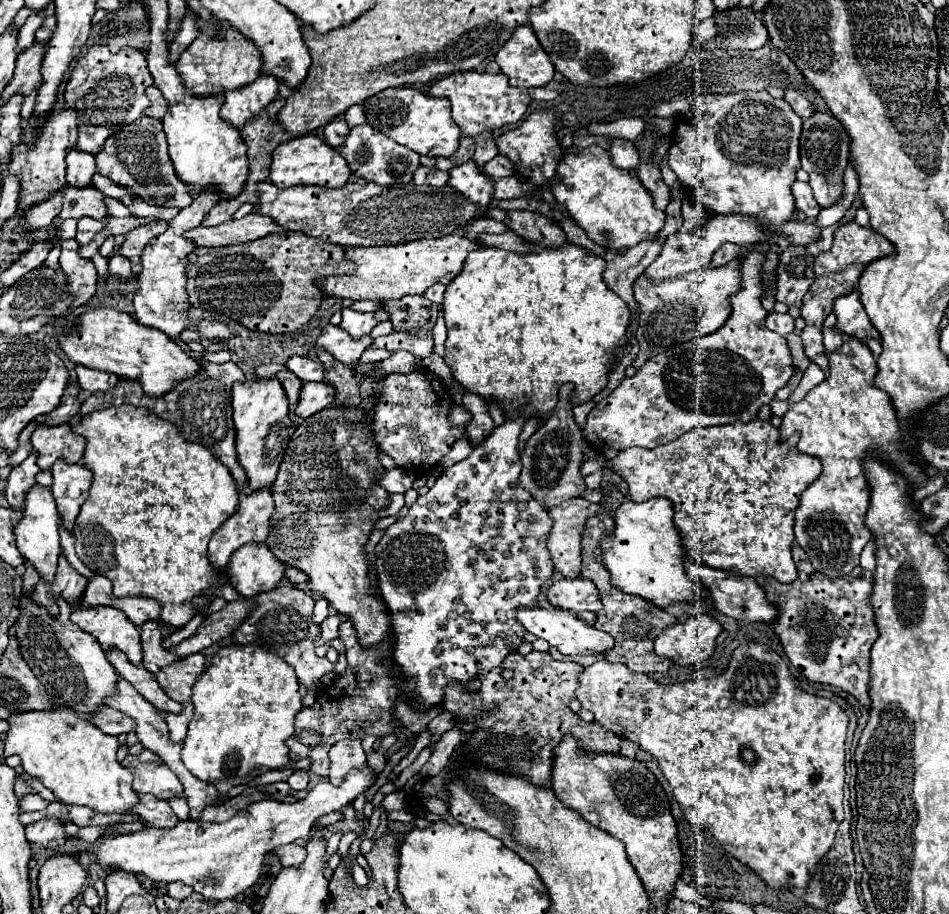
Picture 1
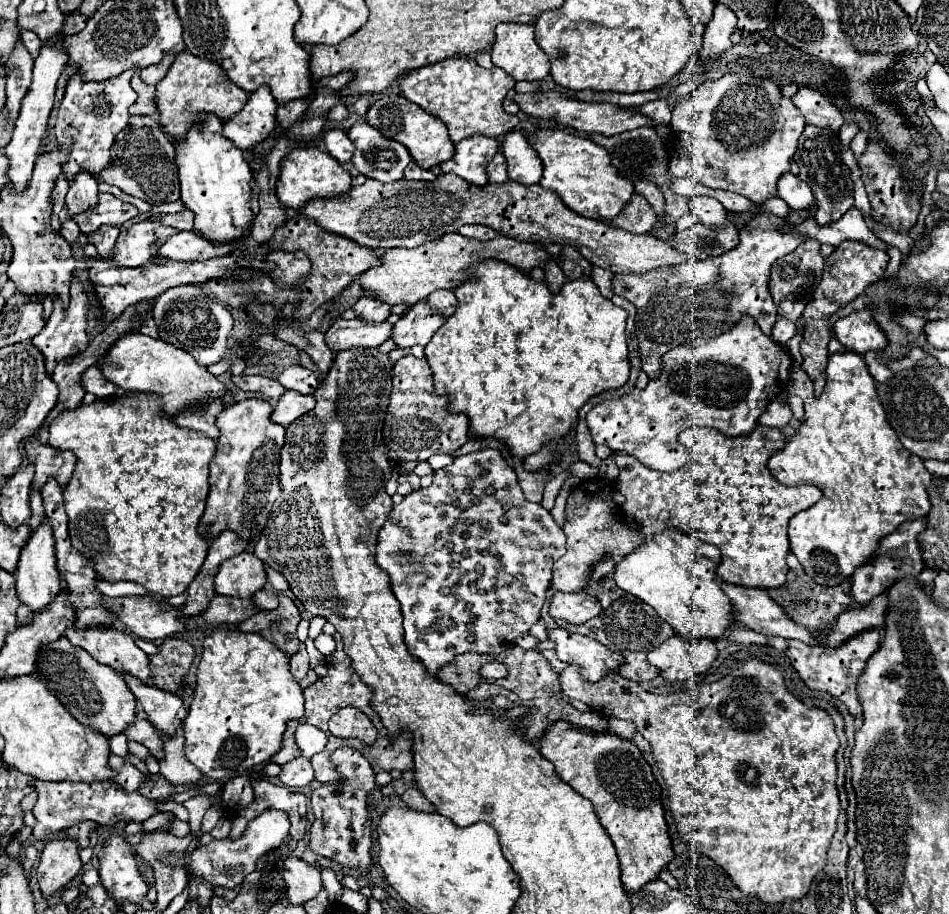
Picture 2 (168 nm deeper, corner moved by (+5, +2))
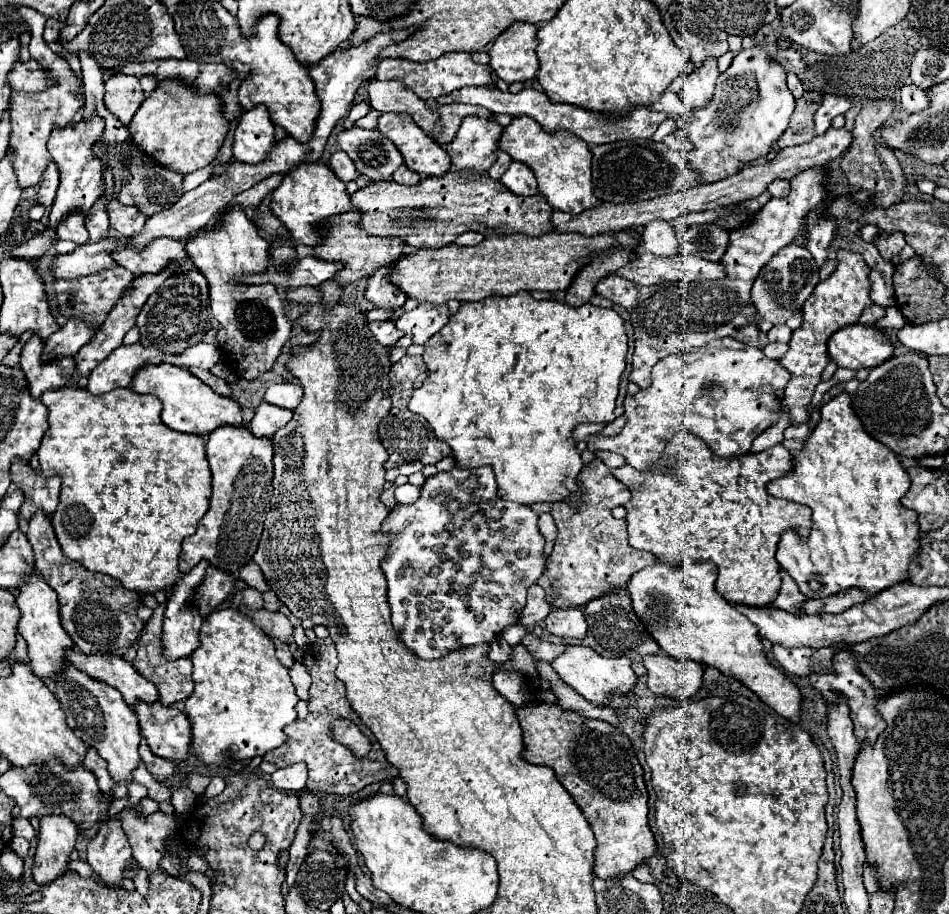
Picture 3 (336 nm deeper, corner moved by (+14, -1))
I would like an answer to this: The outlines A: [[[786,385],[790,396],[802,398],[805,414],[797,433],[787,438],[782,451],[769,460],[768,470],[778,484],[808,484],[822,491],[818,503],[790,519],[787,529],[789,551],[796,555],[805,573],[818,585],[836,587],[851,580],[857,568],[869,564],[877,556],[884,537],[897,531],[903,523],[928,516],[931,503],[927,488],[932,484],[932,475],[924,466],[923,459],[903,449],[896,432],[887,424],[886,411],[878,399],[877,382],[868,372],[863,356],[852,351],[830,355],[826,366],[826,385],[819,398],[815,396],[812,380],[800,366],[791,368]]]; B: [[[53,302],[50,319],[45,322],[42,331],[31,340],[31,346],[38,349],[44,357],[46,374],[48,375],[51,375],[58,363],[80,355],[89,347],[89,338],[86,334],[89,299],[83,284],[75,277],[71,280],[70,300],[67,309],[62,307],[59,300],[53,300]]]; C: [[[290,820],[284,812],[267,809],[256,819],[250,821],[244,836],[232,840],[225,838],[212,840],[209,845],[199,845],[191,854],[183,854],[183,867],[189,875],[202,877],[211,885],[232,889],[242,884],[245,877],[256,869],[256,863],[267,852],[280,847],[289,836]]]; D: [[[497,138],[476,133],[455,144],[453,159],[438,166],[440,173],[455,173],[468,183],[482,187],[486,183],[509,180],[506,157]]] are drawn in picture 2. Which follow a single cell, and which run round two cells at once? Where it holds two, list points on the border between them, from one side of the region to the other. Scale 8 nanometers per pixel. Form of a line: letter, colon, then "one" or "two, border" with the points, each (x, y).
A: one
B: one
C: one
D: two, border (499, 149), (486, 166), (486, 174), (489, 181)

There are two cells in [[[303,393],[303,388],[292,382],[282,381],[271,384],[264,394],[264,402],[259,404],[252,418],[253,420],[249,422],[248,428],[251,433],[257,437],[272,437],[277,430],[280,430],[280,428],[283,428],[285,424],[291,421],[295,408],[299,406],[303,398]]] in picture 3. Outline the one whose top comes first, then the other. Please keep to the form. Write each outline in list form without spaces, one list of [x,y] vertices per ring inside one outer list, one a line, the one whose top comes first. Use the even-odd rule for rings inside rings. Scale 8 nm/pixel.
[[[282,381],[273,383],[264,394],[265,403],[275,404],[280,408],[295,410],[303,398],[304,390],[298,384]]]
[[[261,402],[255,411],[253,420],[249,422],[248,428],[257,437],[272,437],[277,430],[283,428],[291,421],[293,410],[280,408],[275,404]]]

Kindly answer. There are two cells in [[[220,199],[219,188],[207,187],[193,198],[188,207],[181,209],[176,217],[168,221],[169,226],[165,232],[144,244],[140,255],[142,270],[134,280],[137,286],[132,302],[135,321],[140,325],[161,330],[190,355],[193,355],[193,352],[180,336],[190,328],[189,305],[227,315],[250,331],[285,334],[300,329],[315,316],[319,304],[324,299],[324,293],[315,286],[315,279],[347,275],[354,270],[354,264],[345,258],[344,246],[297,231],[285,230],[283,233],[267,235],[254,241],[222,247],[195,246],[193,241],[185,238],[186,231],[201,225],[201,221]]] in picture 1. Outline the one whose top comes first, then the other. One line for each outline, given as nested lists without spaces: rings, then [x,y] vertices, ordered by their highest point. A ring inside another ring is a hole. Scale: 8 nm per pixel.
[[[207,187],[200,191],[198,196],[193,198],[188,207],[181,209],[176,217],[169,222],[168,229],[150,239],[144,244],[140,255],[142,270],[139,276],[135,277],[135,294],[133,295],[134,319],[140,325],[153,327],[161,330],[162,333],[173,339],[179,347],[190,355],[188,343],[182,340],[180,334],[190,328],[189,308],[190,303],[186,295],[186,257],[196,246],[193,241],[185,238],[186,231],[201,225],[204,217],[220,201],[220,191],[217,187]]]
[[[284,231],[283,233],[275,233],[267,235],[254,241],[246,241],[245,243],[236,243],[233,245],[227,245],[222,247],[203,247],[196,246],[186,257],[186,295],[188,302],[193,307],[199,307],[210,312],[220,313],[221,315],[227,315],[233,321],[236,321],[242,327],[250,329],[250,331],[269,333],[269,334],[285,334],[300,329],[302,325],[305,325],[308,321],[315,316],[319,304],[324,299],[324,293],[318,287],[315,286],[315,279],[330,277],[330,276],[341,276],[352,273],[354,270],[354,264],[345,258],[344,246],[336,245],[336,243],[328,243],[323,239],[309,237],[305,233],[297,231]]]

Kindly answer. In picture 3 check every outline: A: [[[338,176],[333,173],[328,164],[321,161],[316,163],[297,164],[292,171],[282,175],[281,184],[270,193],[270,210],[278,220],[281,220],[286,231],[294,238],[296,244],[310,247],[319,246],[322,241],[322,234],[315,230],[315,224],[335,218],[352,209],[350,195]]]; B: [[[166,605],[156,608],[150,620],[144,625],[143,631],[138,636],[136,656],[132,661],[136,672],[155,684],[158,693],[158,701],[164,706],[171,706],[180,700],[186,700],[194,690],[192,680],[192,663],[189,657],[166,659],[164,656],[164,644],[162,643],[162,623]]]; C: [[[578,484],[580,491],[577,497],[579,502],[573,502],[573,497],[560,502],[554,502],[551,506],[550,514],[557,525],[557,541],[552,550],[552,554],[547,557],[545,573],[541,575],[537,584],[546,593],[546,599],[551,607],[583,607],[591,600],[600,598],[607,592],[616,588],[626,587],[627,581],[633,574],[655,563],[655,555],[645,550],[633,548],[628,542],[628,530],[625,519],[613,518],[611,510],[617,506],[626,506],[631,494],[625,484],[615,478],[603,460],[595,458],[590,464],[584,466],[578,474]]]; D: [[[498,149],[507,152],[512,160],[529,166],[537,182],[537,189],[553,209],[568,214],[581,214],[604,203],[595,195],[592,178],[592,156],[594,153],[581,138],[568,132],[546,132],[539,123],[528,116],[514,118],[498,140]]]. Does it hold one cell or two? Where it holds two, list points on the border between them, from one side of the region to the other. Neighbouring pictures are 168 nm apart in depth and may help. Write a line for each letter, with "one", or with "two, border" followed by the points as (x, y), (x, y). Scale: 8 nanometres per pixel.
A: one
B: one
C: one
D: one

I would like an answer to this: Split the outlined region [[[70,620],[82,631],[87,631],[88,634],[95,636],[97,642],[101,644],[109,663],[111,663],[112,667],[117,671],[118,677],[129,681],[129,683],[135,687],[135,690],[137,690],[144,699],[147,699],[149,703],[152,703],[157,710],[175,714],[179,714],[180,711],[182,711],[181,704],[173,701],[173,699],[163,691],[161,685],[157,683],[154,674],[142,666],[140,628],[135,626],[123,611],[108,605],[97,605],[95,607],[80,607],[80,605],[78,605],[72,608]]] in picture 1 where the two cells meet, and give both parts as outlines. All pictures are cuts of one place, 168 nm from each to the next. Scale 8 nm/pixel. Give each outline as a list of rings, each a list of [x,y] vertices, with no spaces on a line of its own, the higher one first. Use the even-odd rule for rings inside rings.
[[[78,605],[72,608],[70,620],[82,631],[94,635],[105,654],[111,648],[117,648],[131,663],[142,665],[140,628],[135,626],[123,611],[108,605]]]
[[[111,648],[106,653],[109,663],[117,671],[118,677],[129,681],[140,695],[152,703],[157,710],[179,714],[182,711],[181,704],[173,701],[157,683],[154,674],[147,671],[142,665],[134,665],[126,655],[117,648]]]

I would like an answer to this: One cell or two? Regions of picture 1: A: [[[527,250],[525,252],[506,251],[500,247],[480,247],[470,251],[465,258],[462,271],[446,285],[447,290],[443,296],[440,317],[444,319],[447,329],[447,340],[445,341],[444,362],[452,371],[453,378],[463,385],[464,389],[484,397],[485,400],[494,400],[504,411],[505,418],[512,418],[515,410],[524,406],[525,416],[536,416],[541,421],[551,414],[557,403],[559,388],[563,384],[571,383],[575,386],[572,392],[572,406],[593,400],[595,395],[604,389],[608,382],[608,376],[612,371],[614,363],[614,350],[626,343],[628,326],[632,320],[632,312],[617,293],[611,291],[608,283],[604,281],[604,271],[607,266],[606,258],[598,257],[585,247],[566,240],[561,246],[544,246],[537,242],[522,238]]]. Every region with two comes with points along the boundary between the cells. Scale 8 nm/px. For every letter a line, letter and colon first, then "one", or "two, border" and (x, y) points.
A: one

